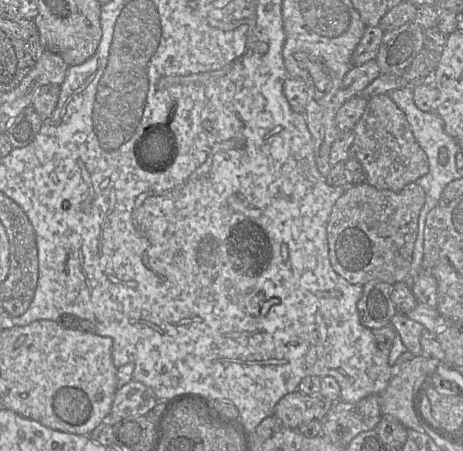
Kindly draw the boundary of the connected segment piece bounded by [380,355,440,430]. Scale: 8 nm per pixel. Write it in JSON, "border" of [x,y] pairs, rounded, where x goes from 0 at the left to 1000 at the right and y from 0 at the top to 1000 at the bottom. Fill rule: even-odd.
{"border":[[[905,787],[853,818],[836,860],[821,876],[825,920],[851,925],[879,951],[911,953],[894,918],[894,894],[946,805],[931,789]]]}

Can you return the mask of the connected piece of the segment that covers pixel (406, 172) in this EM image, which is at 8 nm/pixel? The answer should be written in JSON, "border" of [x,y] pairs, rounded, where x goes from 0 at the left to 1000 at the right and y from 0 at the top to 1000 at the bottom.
{"border":[[[838,208],[797,220],[788,246],[762,284],[765,313],[754,348],[775,357],[790,386],[790,404],[816,419],[864,424],[927,379],[920,339],[896,310],[875,251]]]}

